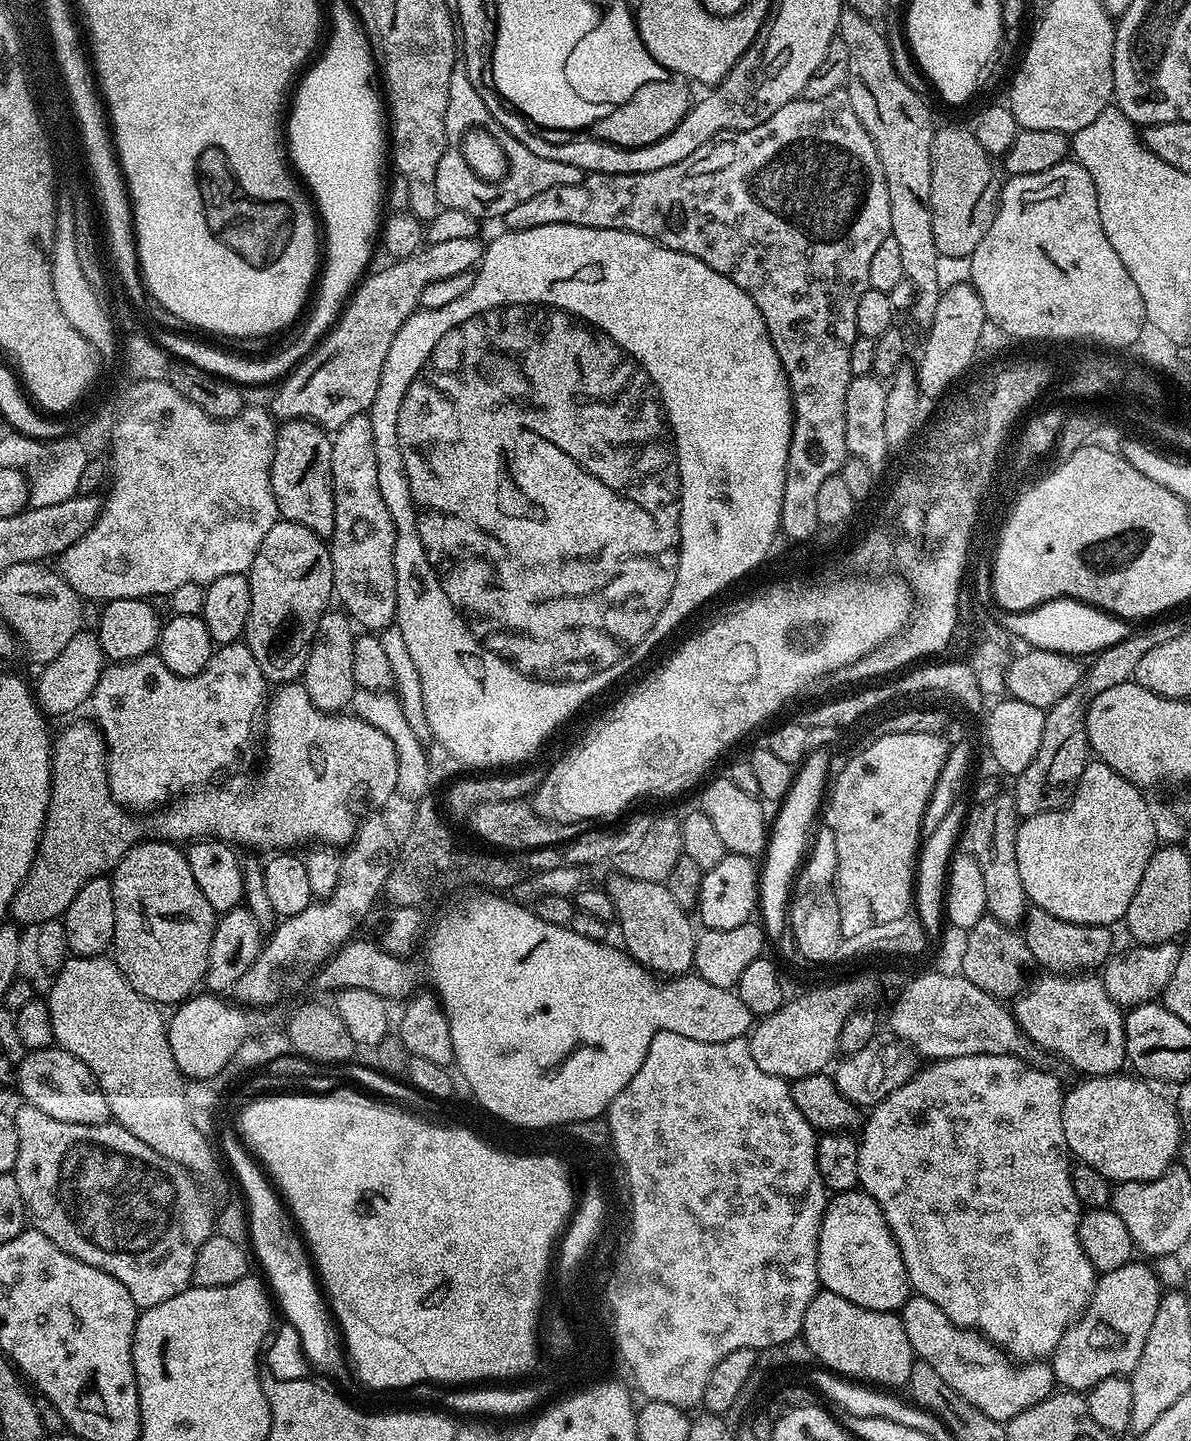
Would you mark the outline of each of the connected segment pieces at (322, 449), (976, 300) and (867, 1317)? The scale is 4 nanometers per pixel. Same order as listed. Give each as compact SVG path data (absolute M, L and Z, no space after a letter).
M285 420L279 425L270 474L276 505L283 519L298 522L321 538L330 538L336 529L331 453L332 436L313 420Z
M971 283L956 284L953 288L945 287L941 291L938 310L934 313L932 324L926 329L928 337L924 340L924 357L918 363L918 375L928 392L939 392L960 368L967 365L969 356L981 347L980 335L984 332L984 324L986 317L982 298Z
M823 1290L816 1293L810 1306L806 1306L802 1339L827 1371L884 1390L903 1389L910 1378L910 1370L918 1362L896 1312L866 1310L842 1298L842 1294Z

